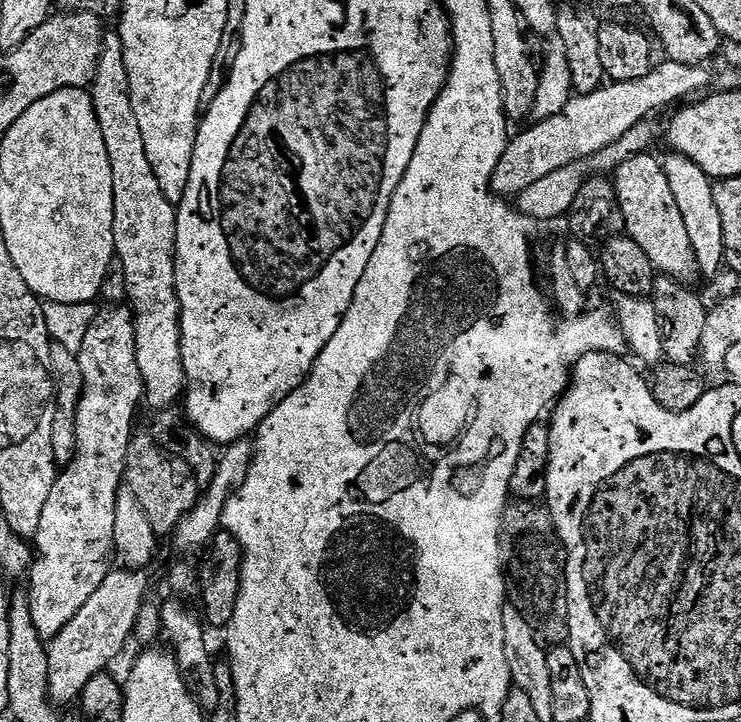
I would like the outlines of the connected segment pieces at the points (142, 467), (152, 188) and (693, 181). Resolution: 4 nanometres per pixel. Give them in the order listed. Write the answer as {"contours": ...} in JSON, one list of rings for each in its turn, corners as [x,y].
{"contours":[[[[137,431],[128,444],[128,457],[124,463],[124,479],[126,487],[138,498],[142,510],[146,510],[146,518],[150,518],[150,526],[154,526],[157,537],[171,537],[188,512],[194,510],[202,495],[202,486],[193,476],[190,466],[182,462],[180,457],[172,456],[147,431]]],[[[119,35],[104,37],[104,49],[98,62],[97,76],[90,87],[98,124],[106,138],[106,152],[110,154],[110,170],[114,170],[114,242],[115,257],[122,260],[126,269],[127,303],[136,321],[136,357],[138,370],[144,379],[144,400],[152,408],[168,408],[181,403],[188,379],[182,362],[182,330],[180,329],[180,299],[176,289],[176,208],[162,194],[154,170],[150,170],[150,158],[146,158],[146,142],[142,142],[142,130],[138,130],[138,118],[134,118],[134,106],[130,102],[126,58]]],[[[679,154],[669,157],[669,160],[663,161],[663,165],[666,178],[670,182],[670,190],[674,193],[674,202],[678,202],[682,218],[686,218],[686,226],[690,230],[690,238],[696,248],[696,259],[700,262],[703,275],[712,276],[719,268],[725,267],[722,214],[718,212],[718,202],[712,193],[713,181],[690,158]]]]}

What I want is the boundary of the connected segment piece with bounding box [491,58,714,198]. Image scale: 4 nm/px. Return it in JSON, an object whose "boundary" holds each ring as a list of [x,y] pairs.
{"boundary":[[[667,58],[661,61],[652,67],[646,78],[638,78],[638,82],[608,82],[593,92],[573,95],[561,112],[537,119],[537,124],[530,125],[525,132],[517,136],[515,133],[492,175],[492,191],[504,198],[519,197],[526,186],[534,186],[534,182],[546,178],[546,174],[588,161],[594,154],[606,150],[606,146],[618,142],[622,134],[634,130],[638,122],[656,114],[652,112],[671,104],[679,105],[684,102],[679,100],[695,92],[703,93],[703,88],[713,83],[713,73],[708,73],[709,69],[703,64],[674,62]]]}

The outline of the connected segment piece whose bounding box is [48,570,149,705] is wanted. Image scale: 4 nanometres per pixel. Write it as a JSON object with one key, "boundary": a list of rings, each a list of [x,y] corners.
{"boundary":[[[113,570],[109,572],[106,582],[94,590],[90,602],[62,626],[62,630],[48,644],[48,661],[50,662],[50,674],[48,675],[48,695],[57,705],[68,704],[79,701],[82,690],[90,678],[94,678],[98,673],[105,671],[109,667],[111,660],[116,660],[120,656],[120,651],[128,644],[128,639],[133,639],[136,631],[136,623],[140,617],[140,611],[144,608],[148,592],[148,575],[144,570]]]}

